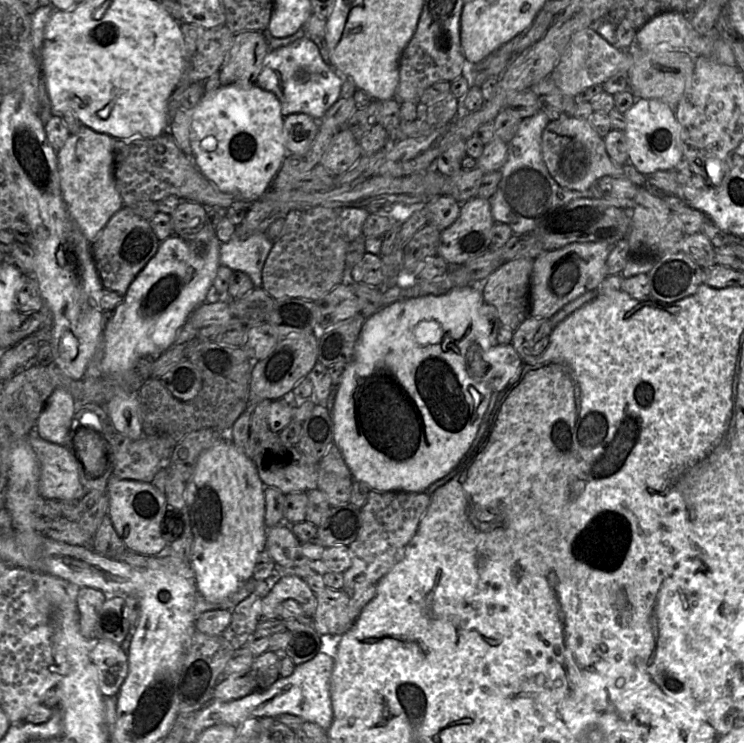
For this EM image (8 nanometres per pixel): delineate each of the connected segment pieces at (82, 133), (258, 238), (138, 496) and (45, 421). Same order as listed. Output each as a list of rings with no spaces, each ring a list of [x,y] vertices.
[[[82,126],[57,151],[63,199],[71,217],[90,243],[98,237],[109,219],[124,206],[114,177],[115,140],[107,134]]]
[[[236,231],[233,237],[219,250],[220,266],[246,273],[255,288],[261,287],[262,269],[272,248],[266,232],[255,233],[247,238],[239,238]]]
[[[112,474],[107,494],[110,520],[128,550],[144,556],[158,556],[169,551],[163,533],[163,521],[168,512],[164,493],[158,491],[152,483],[122,479]]]
[[[56,387],[45,402],[35,432],[48,442],[72,448],[75,431],[71,431],[71,423],[77,407],[68,390]]]

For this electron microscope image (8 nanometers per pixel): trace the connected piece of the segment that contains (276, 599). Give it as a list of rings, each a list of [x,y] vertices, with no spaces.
[[[284,576],[274,578],[271,590],[262,600],[259,621],[278,619],[278,606],[287,599],[297,601],[306,616],[314,617],[317,607],[316,594],[304,579],[298,576]]]

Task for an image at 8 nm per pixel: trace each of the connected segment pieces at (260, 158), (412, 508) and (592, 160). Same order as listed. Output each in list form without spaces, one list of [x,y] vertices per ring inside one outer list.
[[[255,83],[219,86],[193,109],[189,132],[193,164],[221,192],[248,201],[260,199],[288,155],[283,118],[278,98]]]
[[[370,490],[367,502],[361,508],[361,527],[357,538],[349,545],[351,564],[343,573],[343,590],[352,596],[354,589],[361,583],[377,584],[392,568],[402,560],[406,548],[415,536],[421,519],[430,505],[431,497],[425,492],[375,491]]]
[[[576,116],[550,120],[542,133],[541,153],[553,179],[560,186],[571,190],[587,190],[597,179],[624,171],[624,165],[609,156],[604,137],[596,132],[589,120]]]

